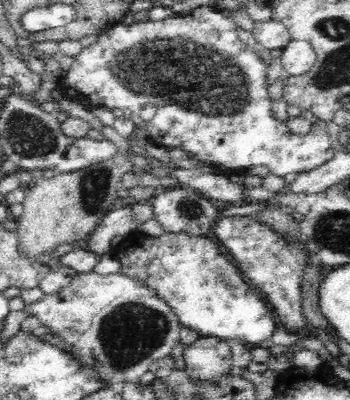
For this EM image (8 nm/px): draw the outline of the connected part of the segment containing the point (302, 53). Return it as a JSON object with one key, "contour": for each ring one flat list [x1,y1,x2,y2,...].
{"contour":[[293,40,283,50,283,58,279,62,283,64,283,70,289,74,289,78,307,76,315,68,315,64,317,64,317,54,313,52,311,44]]}

